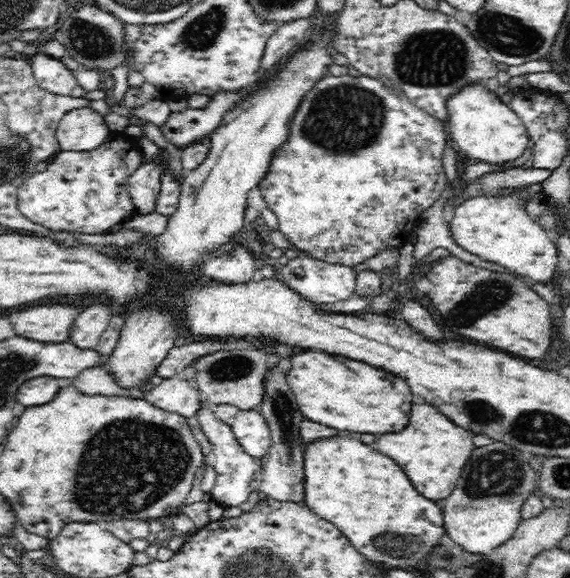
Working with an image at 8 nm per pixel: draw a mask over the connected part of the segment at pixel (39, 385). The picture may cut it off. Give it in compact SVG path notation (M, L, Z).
M35 377L24 381L23 385L17 389L16 401L26 408L45 405L59 393L59 390L56 377Z

